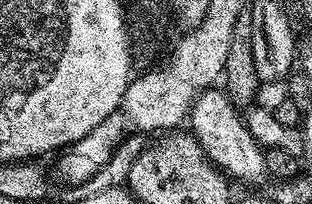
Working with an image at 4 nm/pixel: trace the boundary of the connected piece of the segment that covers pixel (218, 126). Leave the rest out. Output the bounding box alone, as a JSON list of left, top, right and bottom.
[187,88,266,181]

